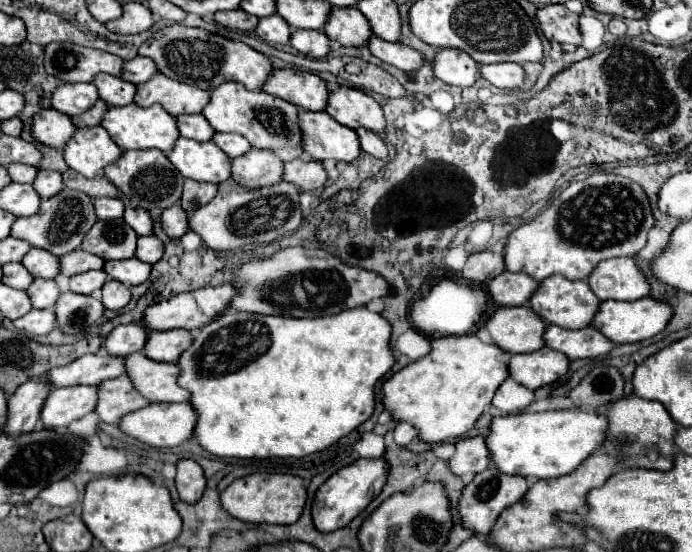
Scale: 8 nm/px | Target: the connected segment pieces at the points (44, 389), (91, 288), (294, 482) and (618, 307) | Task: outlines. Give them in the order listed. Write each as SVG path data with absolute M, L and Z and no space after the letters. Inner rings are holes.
M42 377L30 379L8 397L8 417L2 427L4 435L22 435L32 433L40 421L40 409L50 391L48 383L40 381Z
M86 271L80 275L70 277L70 291L90 295L102 289L102 285L108 281L108 275L104 271Z
M254 473L236 479L220 493L220 503L224 511L244 523L272 523L272 525L290 525L300 517L306 503L306 489L300 477L282 475L282 473Z
M650 297L628 301L628 303L626 301L604 301L604 303L600 303L600 309L596 311L592 325L596 331L604 333L610 341L620 345L620 343L638 343L648 337L654 337L656 333L660 333L666 327L670 317L672 317L670 305L666 305L666 303L662 305L662 301L654 301Z

